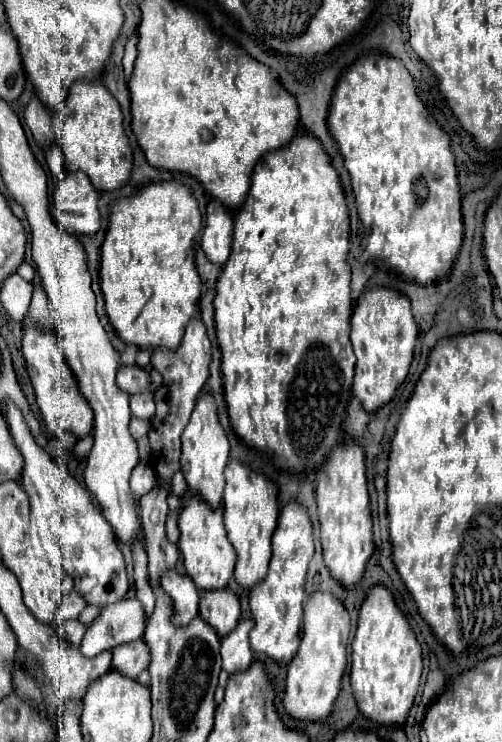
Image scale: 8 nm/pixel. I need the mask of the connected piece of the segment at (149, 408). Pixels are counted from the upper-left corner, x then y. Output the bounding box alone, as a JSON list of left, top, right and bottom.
[130,393,156,421]

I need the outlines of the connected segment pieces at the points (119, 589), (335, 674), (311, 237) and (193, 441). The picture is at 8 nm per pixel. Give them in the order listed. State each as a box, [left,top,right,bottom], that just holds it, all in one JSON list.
[[4,401,128,607],[282,591,350,719],[214,129,356,475],[180,391,230,507]]

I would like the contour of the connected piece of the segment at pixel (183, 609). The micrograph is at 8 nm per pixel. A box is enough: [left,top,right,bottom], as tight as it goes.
[160,569,198,625]

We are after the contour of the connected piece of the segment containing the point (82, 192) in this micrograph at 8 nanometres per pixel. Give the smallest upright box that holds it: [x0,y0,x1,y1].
[52,173,100,235]

